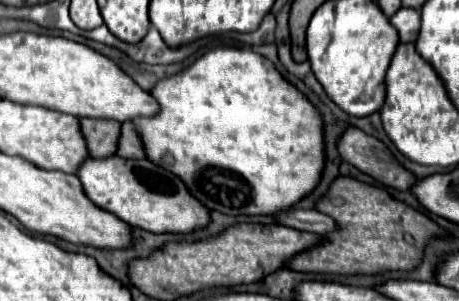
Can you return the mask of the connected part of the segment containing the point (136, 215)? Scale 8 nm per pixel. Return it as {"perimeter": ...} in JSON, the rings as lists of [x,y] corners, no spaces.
{"perimeter":[[[109,156],[109,158],[87,158],[81,168],[79,168],[79,180],[83,182],[85,194],[103,210],[113,212],[115,216],[119,216],[121,220],[125,220],[127,224],[141,228],[141,230],[149,230],[149,232],[171,232],[171,234],[189,234],[195,230],[205,228],[211,222],[211,210],[205,208],[183,184],[183,180],[179,180],[179,176],[171,174],[169,170],[149,162],[149,160],[125,160],[121,156]]]}

